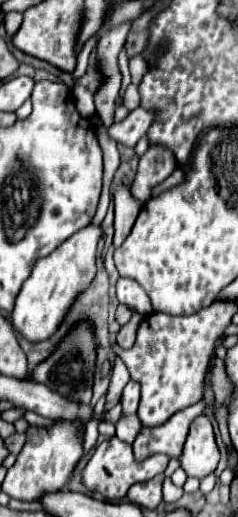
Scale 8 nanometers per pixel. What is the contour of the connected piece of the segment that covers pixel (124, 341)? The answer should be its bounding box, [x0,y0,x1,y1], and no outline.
[116,312,142,348]

